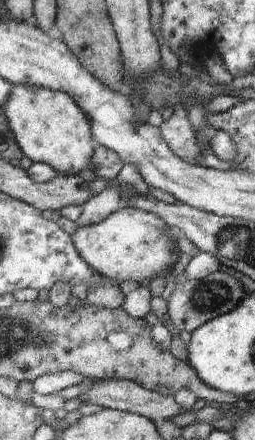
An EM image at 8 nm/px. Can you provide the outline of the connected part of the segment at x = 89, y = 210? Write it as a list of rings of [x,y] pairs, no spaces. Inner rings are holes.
[[[115,180],[107,181],[106,188],[82,206],[81,216],[77,220],[79,227],[96,225],[121,208],[117,185]]]

